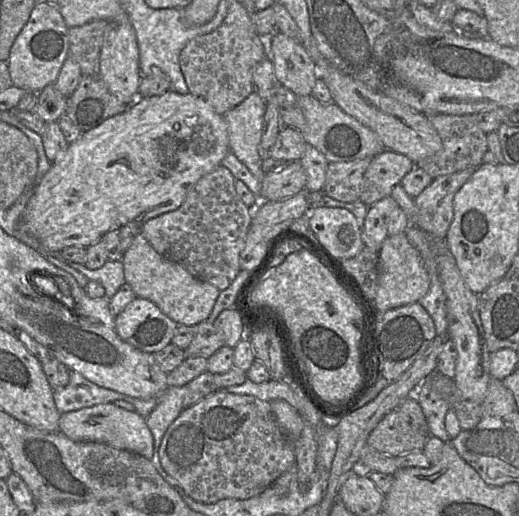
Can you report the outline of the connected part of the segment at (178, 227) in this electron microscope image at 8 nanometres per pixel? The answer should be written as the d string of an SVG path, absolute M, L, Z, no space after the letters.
M217 167L188 191L183 204L178 209L146 221L141 232L157 253L181 264L194 277L214 285L220 291L226 289L241 271L239 256L245 245L253 217L253 210L238 197L235 181L235 177L227 168Z

